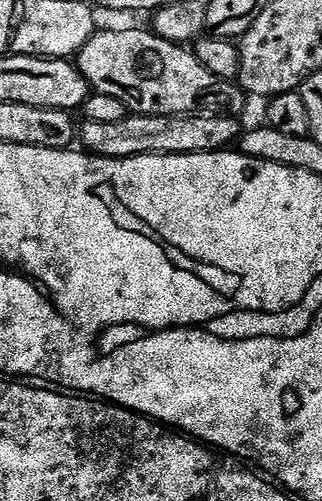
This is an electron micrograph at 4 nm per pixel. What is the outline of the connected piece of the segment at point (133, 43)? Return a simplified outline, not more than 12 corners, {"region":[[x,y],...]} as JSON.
{"region":[[97,29],[78,65],[133,114],[240,116],[246,94],[151,29]]}

